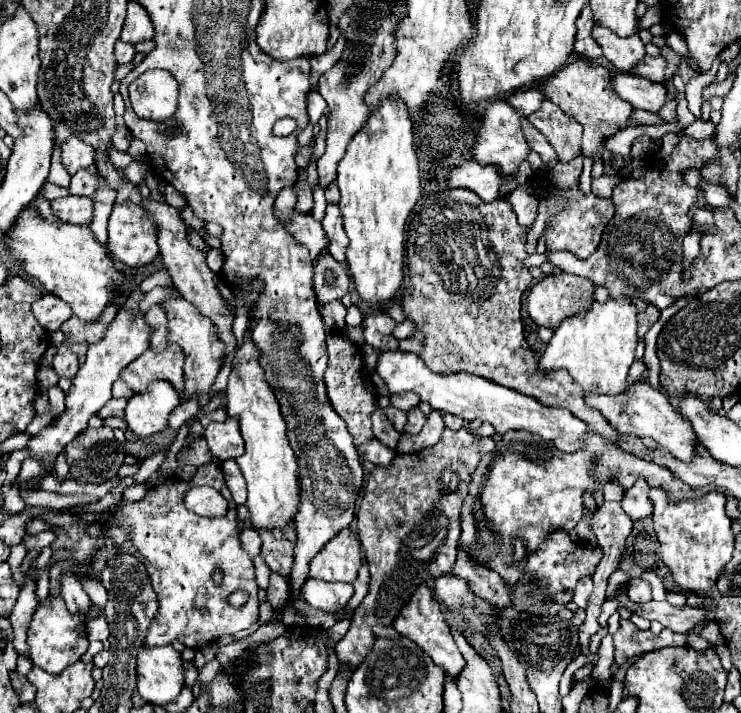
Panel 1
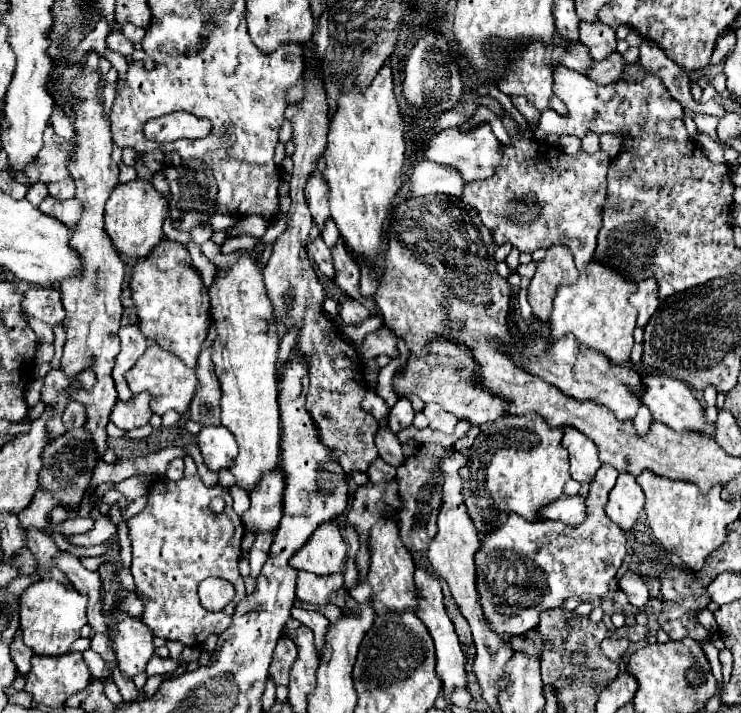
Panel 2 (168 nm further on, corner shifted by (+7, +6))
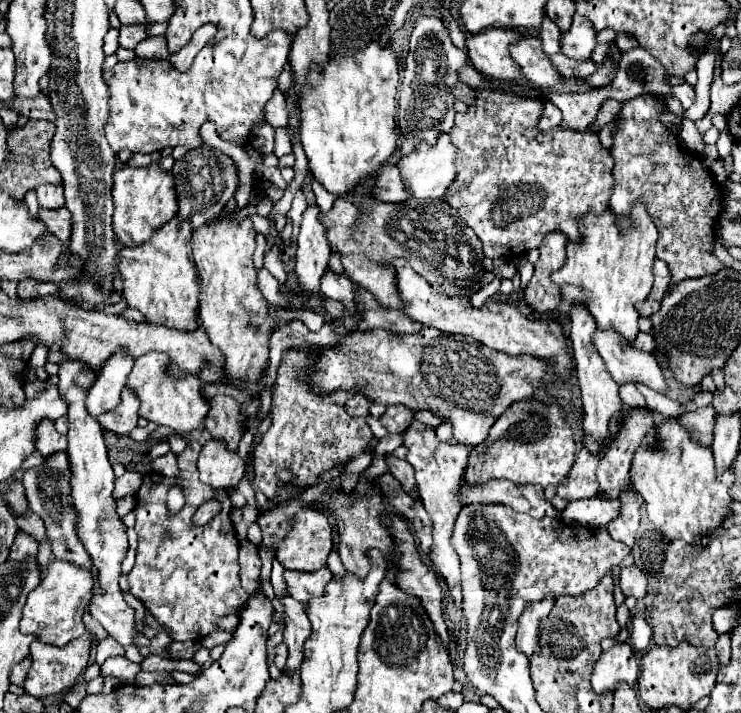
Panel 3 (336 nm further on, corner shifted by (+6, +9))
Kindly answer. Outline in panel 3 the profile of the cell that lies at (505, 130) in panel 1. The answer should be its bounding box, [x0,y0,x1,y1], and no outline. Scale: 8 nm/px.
[396,133,454,201]

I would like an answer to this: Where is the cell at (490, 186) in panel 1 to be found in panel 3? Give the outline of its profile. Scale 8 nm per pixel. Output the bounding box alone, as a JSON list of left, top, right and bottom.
[372,165,408,203]

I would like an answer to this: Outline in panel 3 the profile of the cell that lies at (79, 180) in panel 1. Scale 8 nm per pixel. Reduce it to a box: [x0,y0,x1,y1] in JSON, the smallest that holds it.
[36,185,64,209]

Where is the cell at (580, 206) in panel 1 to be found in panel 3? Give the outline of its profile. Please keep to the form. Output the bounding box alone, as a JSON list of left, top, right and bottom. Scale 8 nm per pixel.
[444,91,614,257]

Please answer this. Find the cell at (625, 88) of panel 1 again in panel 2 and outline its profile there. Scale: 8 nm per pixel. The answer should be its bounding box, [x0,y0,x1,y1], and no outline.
[559,42,593,74]

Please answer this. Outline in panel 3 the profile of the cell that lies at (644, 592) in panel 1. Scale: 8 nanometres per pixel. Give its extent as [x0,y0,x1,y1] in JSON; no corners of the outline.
[620,567,646,599]

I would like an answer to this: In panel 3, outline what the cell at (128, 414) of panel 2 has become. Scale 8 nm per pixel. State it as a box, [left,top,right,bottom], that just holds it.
[98,389,138,435]

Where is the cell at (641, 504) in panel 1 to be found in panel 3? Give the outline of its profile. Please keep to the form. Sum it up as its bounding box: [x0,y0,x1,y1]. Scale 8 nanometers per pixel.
[608,489,640,547]

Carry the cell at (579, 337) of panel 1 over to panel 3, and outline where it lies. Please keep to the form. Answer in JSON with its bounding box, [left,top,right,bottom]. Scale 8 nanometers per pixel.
[550,201,658,343]

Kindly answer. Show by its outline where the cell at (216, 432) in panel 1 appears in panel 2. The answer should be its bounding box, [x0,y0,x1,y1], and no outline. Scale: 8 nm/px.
[197,426,237,472]

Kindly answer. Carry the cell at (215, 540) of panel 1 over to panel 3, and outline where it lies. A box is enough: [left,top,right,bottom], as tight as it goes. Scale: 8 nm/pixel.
[128,441,248,641]

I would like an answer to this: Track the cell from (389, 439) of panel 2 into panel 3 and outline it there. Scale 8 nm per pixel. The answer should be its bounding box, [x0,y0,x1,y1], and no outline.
[388,459,416,495]

